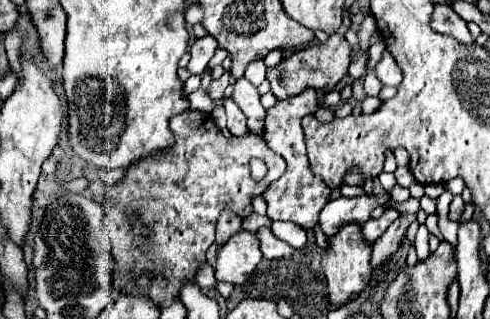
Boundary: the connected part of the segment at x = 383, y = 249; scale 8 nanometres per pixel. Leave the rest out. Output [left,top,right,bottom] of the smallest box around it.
[371,213,415,275]

